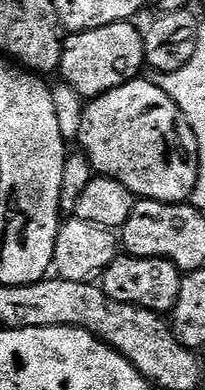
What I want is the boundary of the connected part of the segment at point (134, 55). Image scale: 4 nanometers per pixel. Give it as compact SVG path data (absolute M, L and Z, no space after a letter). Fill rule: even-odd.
M127 20L82 33L70 32L61 52L60 80L83 99L98 97L123 83L138 80L142 76L141 69L146 68L145 39L142 30L137 30L133 24L132 20Z

